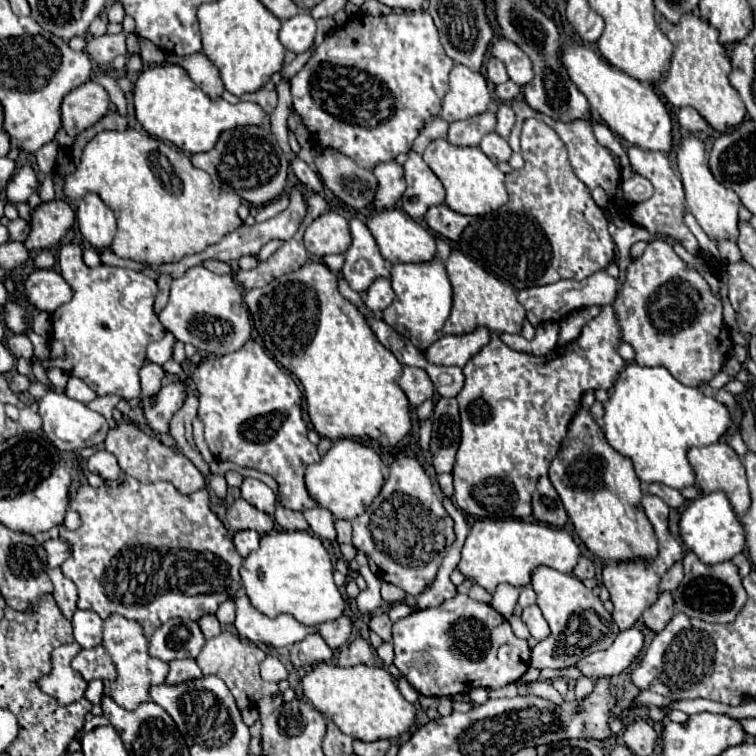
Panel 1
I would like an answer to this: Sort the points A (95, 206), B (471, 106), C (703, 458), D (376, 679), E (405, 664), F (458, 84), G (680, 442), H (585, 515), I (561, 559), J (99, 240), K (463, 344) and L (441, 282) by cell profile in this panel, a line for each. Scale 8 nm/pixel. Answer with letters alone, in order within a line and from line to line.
A J
B F
C
D
E
G
H
I
K
L

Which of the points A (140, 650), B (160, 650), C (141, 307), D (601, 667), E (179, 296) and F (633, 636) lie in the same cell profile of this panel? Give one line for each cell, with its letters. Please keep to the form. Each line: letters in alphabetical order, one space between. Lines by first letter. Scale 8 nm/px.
A
B
C
D F
E

